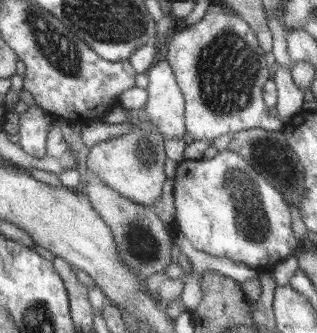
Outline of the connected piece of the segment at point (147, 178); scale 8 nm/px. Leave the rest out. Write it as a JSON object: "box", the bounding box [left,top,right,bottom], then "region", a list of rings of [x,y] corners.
{"box":[87,127,168,206],"region":[[[136,127],[117,138],[97,141],[97,144],[90,146],[87,168],[121,196],[143,206],[152,206],[161,196],[163,182],[168,179],[168,176],[163,174],[165,148],[157,135],[157,130],[146,131]]]}

